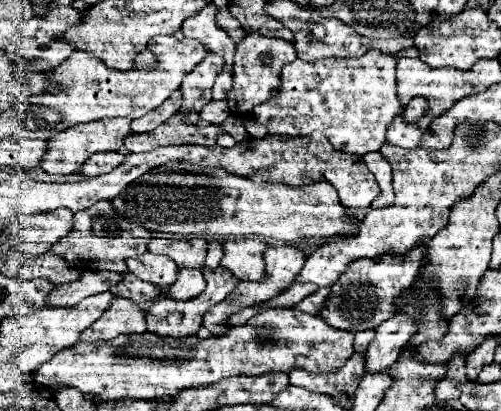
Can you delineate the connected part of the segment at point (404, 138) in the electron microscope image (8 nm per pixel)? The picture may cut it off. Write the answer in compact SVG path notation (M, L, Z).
M399 114L389 126L387 126L387 136L385 136L385 144L391 146L399 146L399 148L417 148L419 146L419 138L421 136L411 136L411 124L403 120L403 116Z

